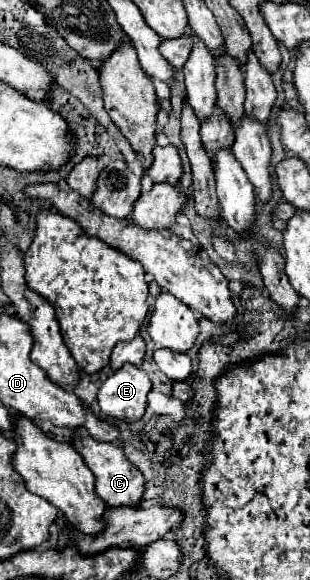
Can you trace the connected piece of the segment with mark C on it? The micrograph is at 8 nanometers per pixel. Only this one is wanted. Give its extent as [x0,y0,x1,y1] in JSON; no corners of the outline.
[73,439,143,507]

